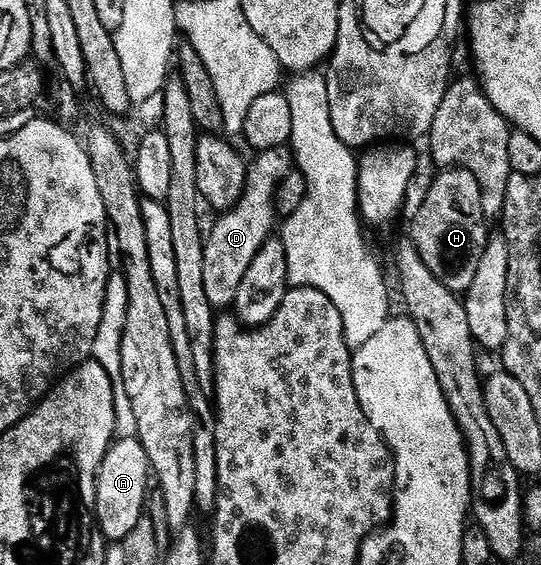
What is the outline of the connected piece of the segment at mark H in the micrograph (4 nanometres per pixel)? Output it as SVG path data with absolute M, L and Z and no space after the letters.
M451 167L440 171L436 182L428 189L416 218L412 221L412 234L410 240L412 246L422 257L422 263L434 273L434 279L442 283L451 293L463 295L467 293L470 283L474 283L474 275L478 272L478 259L482 259L482 251L486 247L490 236L489 222L484 216L482 207L482 191L478 187L478 179L470 175L465 169L454 169Z

